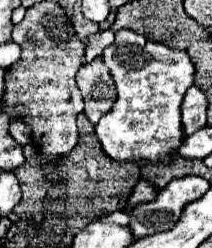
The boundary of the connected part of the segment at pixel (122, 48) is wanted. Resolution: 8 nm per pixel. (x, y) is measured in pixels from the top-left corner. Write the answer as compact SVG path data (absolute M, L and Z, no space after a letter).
M119 30L115 34L115 40L111 46L107 46L103 50L103 62L107 64L115 86L117 86L117 102L115 106L99 120L99 124L95 126L97 138L105 150L107 156L115 158L115 160L169 160L169 154L175 152L175 148L179 148L181 144L181 100L185 90L193 84L193 62L191 58L181 52L181 50L173 50L167 48L159 42L151 42L145 36L133 32L133 30Z

